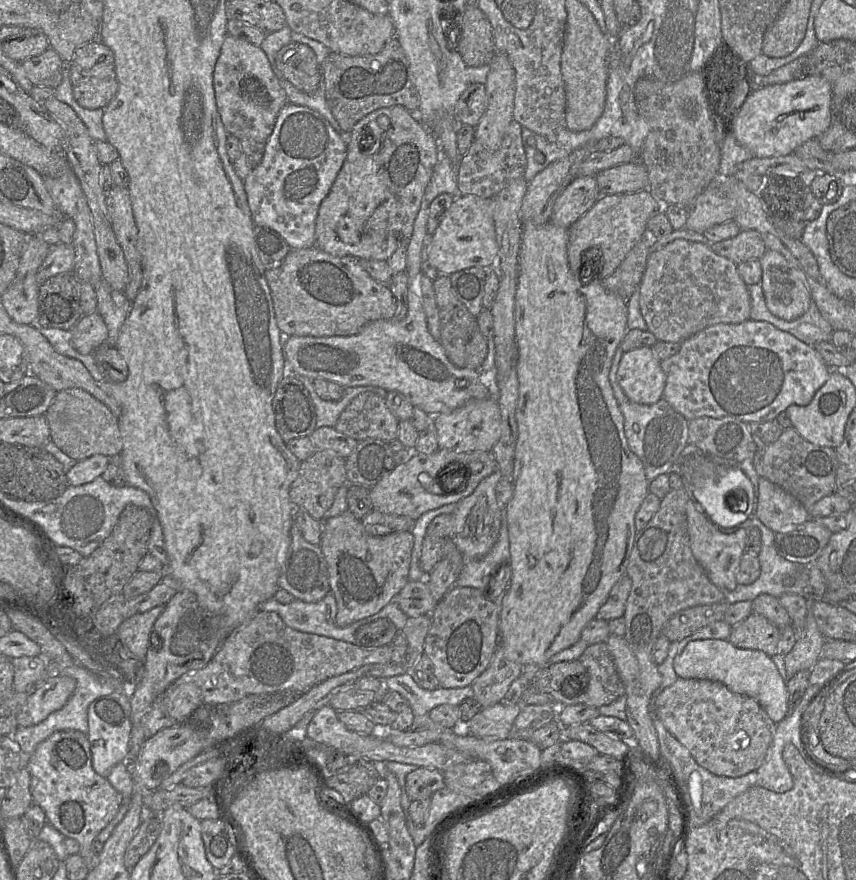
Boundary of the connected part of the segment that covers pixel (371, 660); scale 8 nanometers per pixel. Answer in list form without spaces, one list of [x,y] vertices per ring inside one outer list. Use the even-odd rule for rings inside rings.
[[[257,611],[230,633],[205,667],[181,675],[155,699],[142,718],[146,739],[217,704],[281,690],[308,692],[331,677],[364,665],[389,663],[392,650],[392,643],[360,648],[341,640],[299,632],[288,627],[276,612]]]

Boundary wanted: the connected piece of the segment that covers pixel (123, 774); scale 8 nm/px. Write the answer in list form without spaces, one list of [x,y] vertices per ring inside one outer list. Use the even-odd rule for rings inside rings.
[[[127,761],[117,763],[107,776],[110,784],[121,793],[122,803],[116,816],[103,828],[97,835],[96,839],[105,843],[112,834],[115,827],[123,820],[127,813],[133,792],[133,779],[127,768]]]

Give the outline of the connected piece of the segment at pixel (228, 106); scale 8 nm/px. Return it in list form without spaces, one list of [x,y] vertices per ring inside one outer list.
[[[227,34],[215,65],[213,86],[218,113],[228,135],[233,135],[239,140],[253,139],[265,143],[274,129],[279,111],[288,100],[262,48]]]

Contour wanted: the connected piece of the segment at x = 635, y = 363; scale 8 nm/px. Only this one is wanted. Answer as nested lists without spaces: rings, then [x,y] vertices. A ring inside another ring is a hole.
[[[651,347],[623,352],[617,380],[626,397],[634,403],[654,404],[663,398],[666,375]]]

